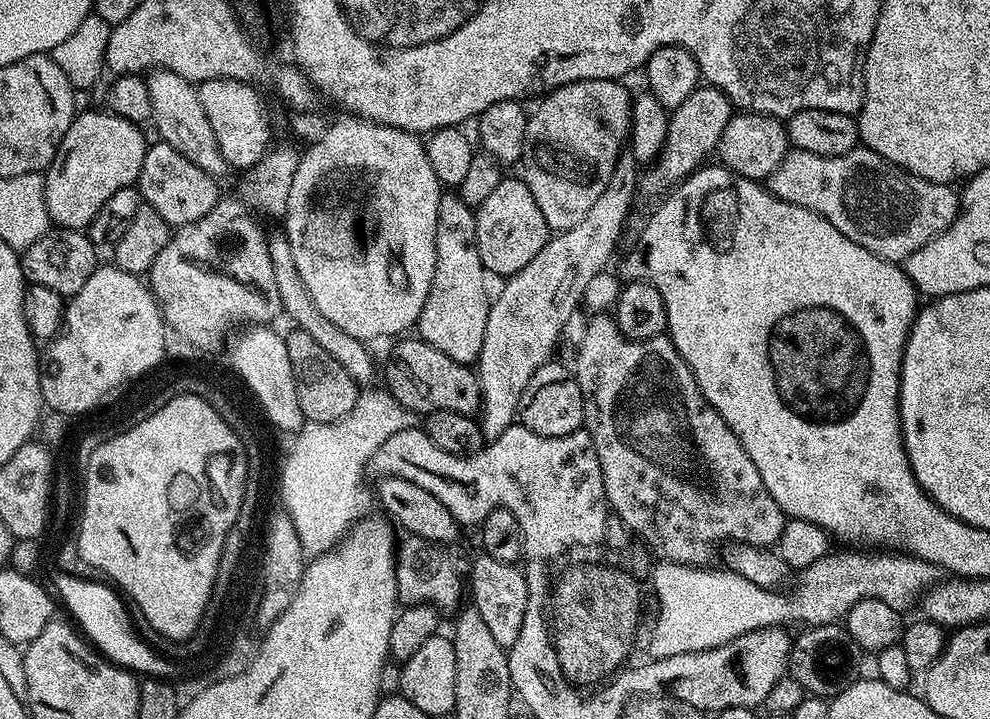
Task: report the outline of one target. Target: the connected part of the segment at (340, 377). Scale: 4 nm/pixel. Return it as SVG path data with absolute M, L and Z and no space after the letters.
M293 327L292 333L284 336L286 354L290 354L290 370L294 378L294 386L298 394L298 406L302 410L305 421L338 422L338 418L346 418L350 410L354 410L354 402L358 395L358 386L306 330Z

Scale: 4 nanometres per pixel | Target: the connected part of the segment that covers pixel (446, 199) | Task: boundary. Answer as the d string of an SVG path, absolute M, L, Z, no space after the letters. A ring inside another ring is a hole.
M445 191L438 202L434 282L430 282L430 294L422 306L418 336L459 364L475 365L482 350L490 305L484 279L486 273L476 249L476 213L455 191Z

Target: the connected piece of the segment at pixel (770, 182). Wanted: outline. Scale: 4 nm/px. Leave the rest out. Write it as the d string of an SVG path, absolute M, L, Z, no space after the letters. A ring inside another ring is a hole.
M863 146L841 156L789 150L767 177L766 187L782 202L814 210L850 242L893 262L903 262L914 250L948 231L962 211L953 185L918 178Z

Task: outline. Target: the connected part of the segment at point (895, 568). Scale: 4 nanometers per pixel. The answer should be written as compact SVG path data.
M840 550L818 558L800 573L800 585L787 596L784 590L754 586L742 574L734 574L730 570L717 566L693 566L691 564L675 564L669 560L657 563L650 573L650 585L656 591L656 600L660 603L660 613L656 616L656 625L652 628L652 641L648 648L655 658L670 658L670 654L686 654L710 650L714 646L722 646L734 638L759 628L778 628L791 625L791 620L808 620L804 622L840 622L848 615L848 611L866 598L878 598L886 602L886 606L894 606L901 614L907 608L917 607L918 601L929 588L933 588L941 579L941 569L917 556L893 554L888 550L880 550L877 556L867 556L864 550Z

